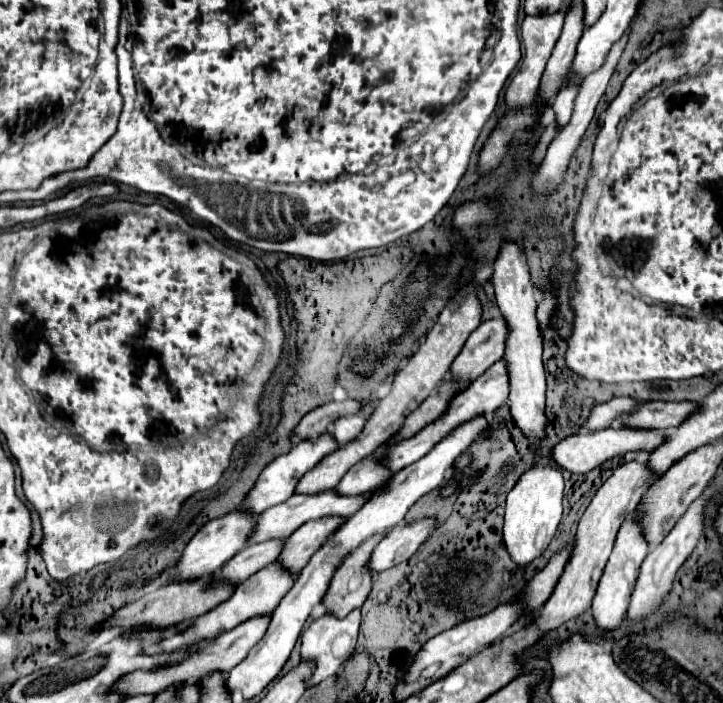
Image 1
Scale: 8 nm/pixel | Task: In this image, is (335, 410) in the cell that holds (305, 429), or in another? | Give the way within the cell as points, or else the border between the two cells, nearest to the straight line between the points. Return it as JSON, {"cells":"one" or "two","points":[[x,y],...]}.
{"cells":"one","points":[[306,423]]}

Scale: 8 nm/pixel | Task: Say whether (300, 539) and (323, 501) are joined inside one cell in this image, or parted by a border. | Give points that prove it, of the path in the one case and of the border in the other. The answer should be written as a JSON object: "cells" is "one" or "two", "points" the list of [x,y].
{"cells":"two","points":[[285,539],[291,536],[297,528],[311,520],[320,520],[327,516],[340,516],[346,519]]}

